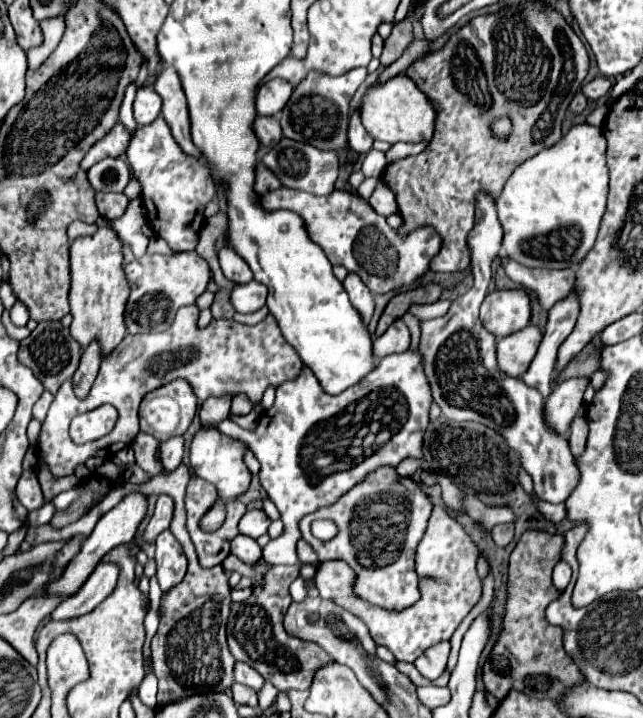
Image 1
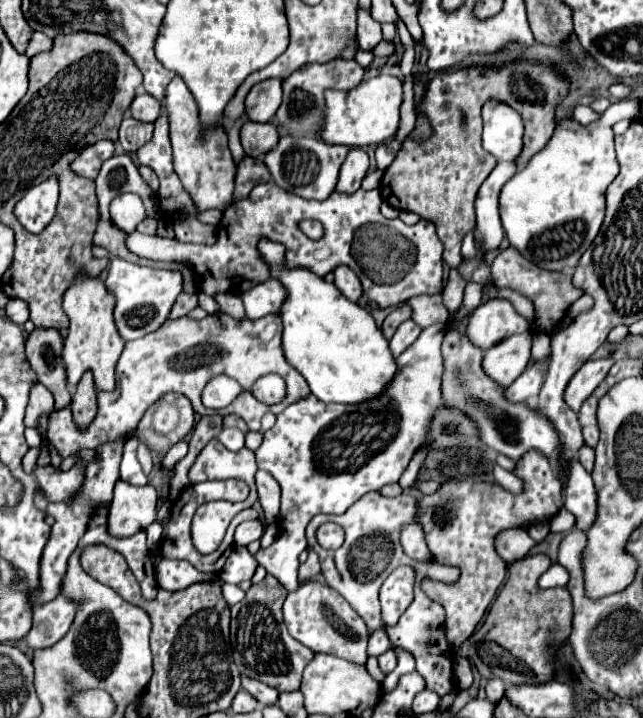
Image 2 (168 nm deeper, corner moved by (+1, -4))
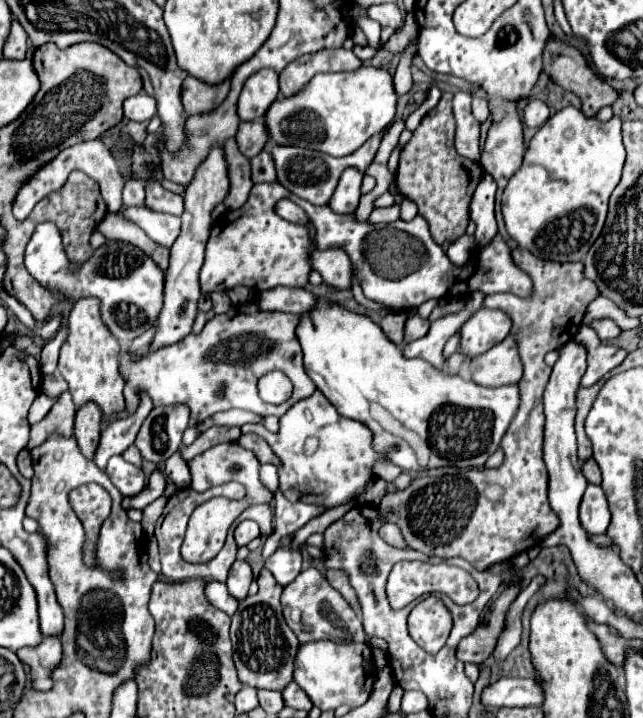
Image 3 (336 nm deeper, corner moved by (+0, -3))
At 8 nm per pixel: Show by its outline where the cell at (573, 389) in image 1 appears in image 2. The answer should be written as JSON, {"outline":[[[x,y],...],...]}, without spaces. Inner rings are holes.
{"outline":[[[595,359],[595,361],[587,361],[577,373],[575,377],[569,381],[567,389],[565,389],[565,401],[573,411],[579,411],[581,403],[585,401],[585,397],[589,397],[593,393],[593,389],[607,377],[609,369],[613,367],[613,359]]]}

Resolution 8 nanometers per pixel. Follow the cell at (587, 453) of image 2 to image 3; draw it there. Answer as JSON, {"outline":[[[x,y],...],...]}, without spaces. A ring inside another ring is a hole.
{"outline":[[[586,458],[586,460],[584,460],[584,464],[582,464],[582,474],[586,476],[588,482],[600,484],[600,468],[598,468],[598,464],[596,464],[594,458]]]}

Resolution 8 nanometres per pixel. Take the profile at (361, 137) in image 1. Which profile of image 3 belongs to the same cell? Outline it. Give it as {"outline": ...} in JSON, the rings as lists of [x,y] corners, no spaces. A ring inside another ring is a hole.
{"outline":[[[346,168],[346,172],[342,172],[336,192],[330,200],[330,208],[334,208],[334,212],[348,214],[358,208],[362,178],[364,178],[364,174],[358,172],[356,168]]]}

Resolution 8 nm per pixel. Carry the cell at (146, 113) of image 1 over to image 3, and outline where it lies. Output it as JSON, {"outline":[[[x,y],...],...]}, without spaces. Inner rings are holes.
{"outline":[[[136,94],[124,102],[124,116],[134,122],[148,122],[156,116],[156,100],[148,94]]]}

